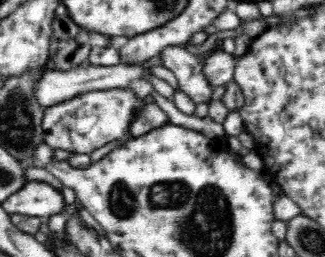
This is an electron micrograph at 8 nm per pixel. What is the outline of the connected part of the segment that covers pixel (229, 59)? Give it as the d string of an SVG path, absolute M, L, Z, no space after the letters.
M213 49L207 54L202 63L203 74L207 77L209 86L215 88L225 86L234 80L236 58L235 56L219 49Z

